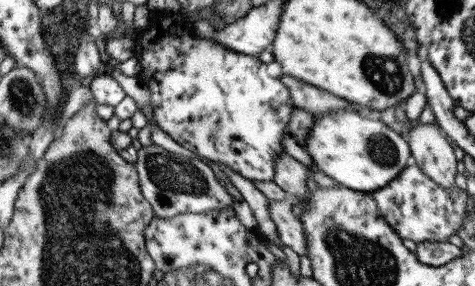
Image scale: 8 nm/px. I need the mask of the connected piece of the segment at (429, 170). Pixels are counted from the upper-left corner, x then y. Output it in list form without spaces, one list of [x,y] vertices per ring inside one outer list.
[[[435,122],[411,128],[407,145],[413,162],[423,175],[443,189],[454,185],[457,160],[448,139]]]

